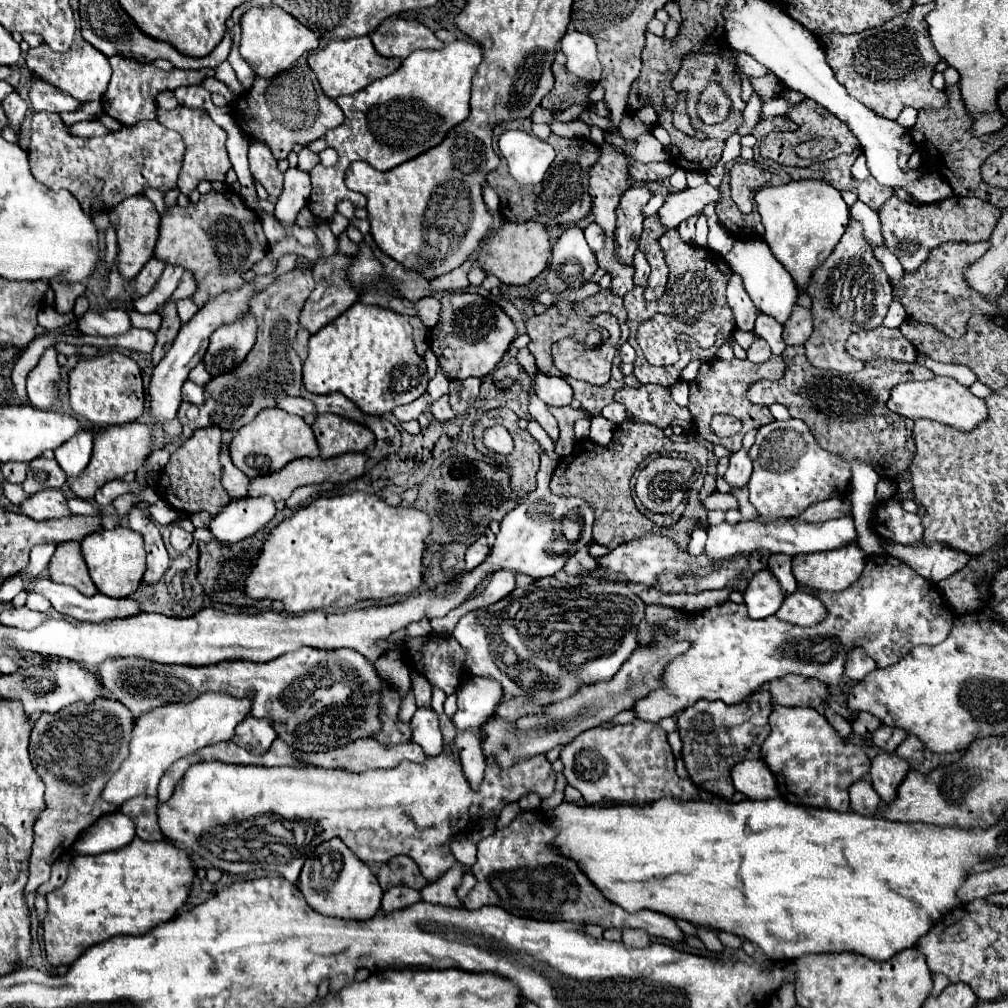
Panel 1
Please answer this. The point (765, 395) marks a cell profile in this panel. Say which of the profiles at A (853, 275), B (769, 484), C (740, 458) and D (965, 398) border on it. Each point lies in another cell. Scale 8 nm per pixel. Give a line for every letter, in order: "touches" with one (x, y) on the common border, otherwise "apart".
A: touches (812, 363)
B: touches (816, 439)
C: apart
D: touches (891, 392)

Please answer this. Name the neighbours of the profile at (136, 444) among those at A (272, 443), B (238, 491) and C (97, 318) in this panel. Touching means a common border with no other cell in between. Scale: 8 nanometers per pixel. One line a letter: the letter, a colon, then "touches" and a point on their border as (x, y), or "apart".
A: apart
B: apart
C: apart

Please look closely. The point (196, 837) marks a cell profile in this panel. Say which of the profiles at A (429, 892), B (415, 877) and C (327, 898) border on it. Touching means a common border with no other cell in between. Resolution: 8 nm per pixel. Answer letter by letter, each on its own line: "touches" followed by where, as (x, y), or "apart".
A: touches (443, 873)
B: touches (415, 863)
C: touches (330, 839)

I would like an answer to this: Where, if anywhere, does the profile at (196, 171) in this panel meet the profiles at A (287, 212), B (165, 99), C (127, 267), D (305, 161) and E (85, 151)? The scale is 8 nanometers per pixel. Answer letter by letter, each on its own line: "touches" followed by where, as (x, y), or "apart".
A: apart
B: touches (168, 109)
C: apart
D: apart
E: touches (183, 143)

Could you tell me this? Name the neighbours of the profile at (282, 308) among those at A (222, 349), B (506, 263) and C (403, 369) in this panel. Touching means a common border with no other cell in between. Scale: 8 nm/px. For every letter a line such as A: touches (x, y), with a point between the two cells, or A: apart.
A: touches (249, 350)
B: apart
C: touches (302, 373)

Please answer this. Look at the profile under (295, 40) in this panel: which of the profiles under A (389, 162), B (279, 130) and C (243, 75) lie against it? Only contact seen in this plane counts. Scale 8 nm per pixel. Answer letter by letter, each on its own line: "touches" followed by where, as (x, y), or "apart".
A: apart
B: touches (277, 73)
C: touches (241, 54)

